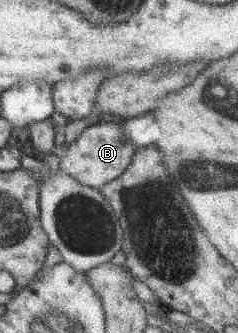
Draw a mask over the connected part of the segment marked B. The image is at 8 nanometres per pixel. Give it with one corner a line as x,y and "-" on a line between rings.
101,121
93,126
86,128
84,134
68,147
67,155
61,158
60,168
62,171
74,176
80,183
102,189
108,182
121,176
121,173
128,168
132,157
134,156
134,146
124,137
122,133
122,124
120,121

